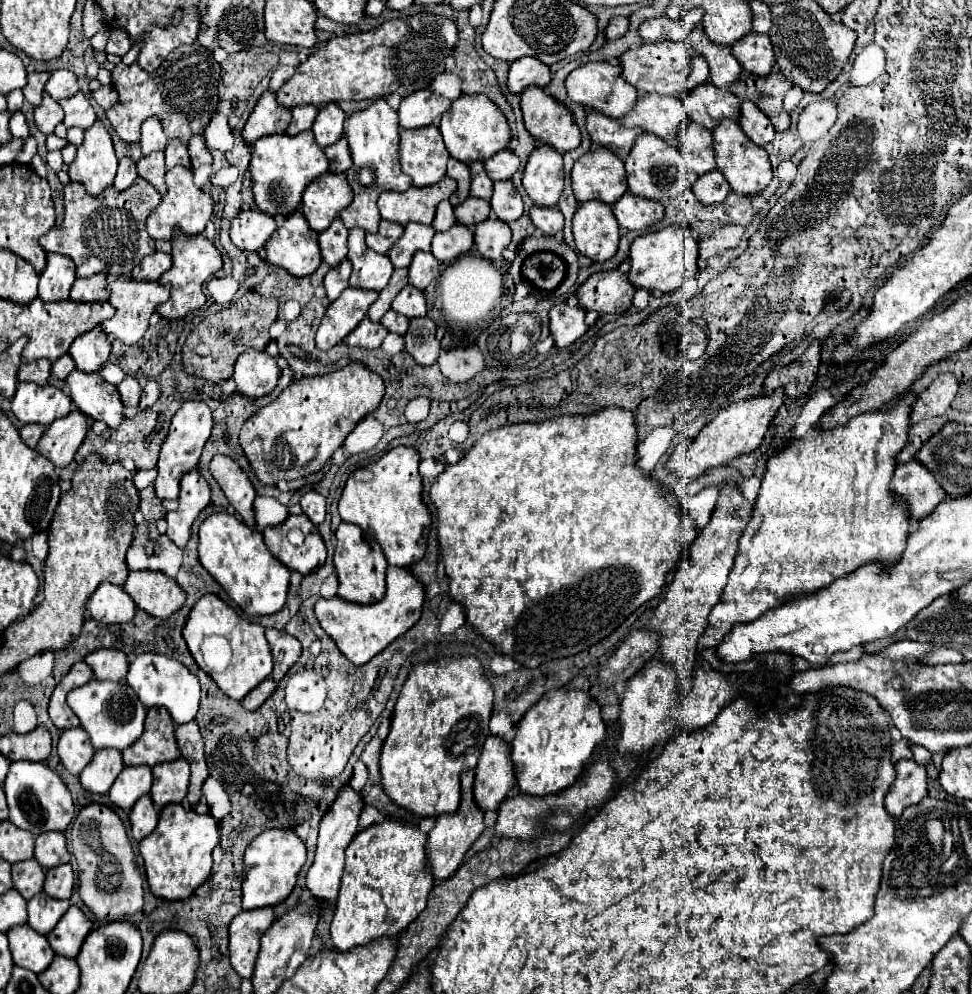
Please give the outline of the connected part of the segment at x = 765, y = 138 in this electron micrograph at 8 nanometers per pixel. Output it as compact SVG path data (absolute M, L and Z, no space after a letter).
M744 101L740 107L740 127L742 131L756 143L766 145L774 139L774 127L770 119L750 101Z

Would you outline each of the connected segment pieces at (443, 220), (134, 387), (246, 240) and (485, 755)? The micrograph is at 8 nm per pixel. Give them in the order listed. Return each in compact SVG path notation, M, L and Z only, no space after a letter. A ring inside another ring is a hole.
M446 199L444 203L438 205L436 217L434 217L434 221L432 221L432 227L434 227L436 231L446 231L446 229L450 229L454 223L456 223L456 219L454 219L454 209L452 209L450 201Z
M126 375L124 381L118 385L118 391L120 391L122 403L126 407L136 407L138 405L140 395L142 395L142 387L140 387L140 383L138 383L138 379L134 375Z
M240 211L230 225L230 239L238 249L244 251L258 251L262 249L268 239L276 233L278 225L274 217L262 211Z
M490 735L476 765L474 799L484 811L496 811L514 787L516 773L510 759L510 745L508 741Z

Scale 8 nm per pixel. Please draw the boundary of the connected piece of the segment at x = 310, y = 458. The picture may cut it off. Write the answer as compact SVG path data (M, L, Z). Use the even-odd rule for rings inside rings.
M350 363L322 377L302 377L292 381L270 405L256 411L244 423L240 445L264 485L276 485L280 479L292 481L306 477L324 467L346 435L378 407L382 397L382 377L364 363Z

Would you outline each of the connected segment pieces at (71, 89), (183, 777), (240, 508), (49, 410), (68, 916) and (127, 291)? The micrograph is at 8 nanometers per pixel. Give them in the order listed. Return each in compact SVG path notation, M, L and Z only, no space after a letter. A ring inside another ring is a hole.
M56 69L52 71L48 83L46 83L46 91L52 95L52 99L60 101L66 97L72 97L78 93L78 79L72 71L68 69Z
M184 757L168 763L160 763L152 767L154 773L154 785L152 785L152 801L158 809L170 803L182 803L188 791L188 779L190 779L190 765Z
M216 455L210 461L210 473L222 487L230 505L242 515L244 523L248 527L254 527L256 519L254 519L252 503L254 503L256 491L250 483L248 475L242 471L242 467L228 455Z
M22 381L12 397L12 413L22 423L50 425L72 411L72 399L54 385L36 385Z
M70 905L70 909L64 913L64 919L60 919L60 923L48 933L48 941L56 955L72 959L80 953L80 947L90 931L92 921L82 913L80 907Z
M118 277L116 281L112 281L108 285L110 289L110 303L116 307L116 313L112 319L106 319L102 323L102 329L112 337L112 339L120 339L126 345L134 345L142 339L142 335L148 329L148 321L150 315L156 311L156 307L160 303L164 303L168 299L168 285L162 285L160 281L148 281L148 279L132 279L132 277Z

